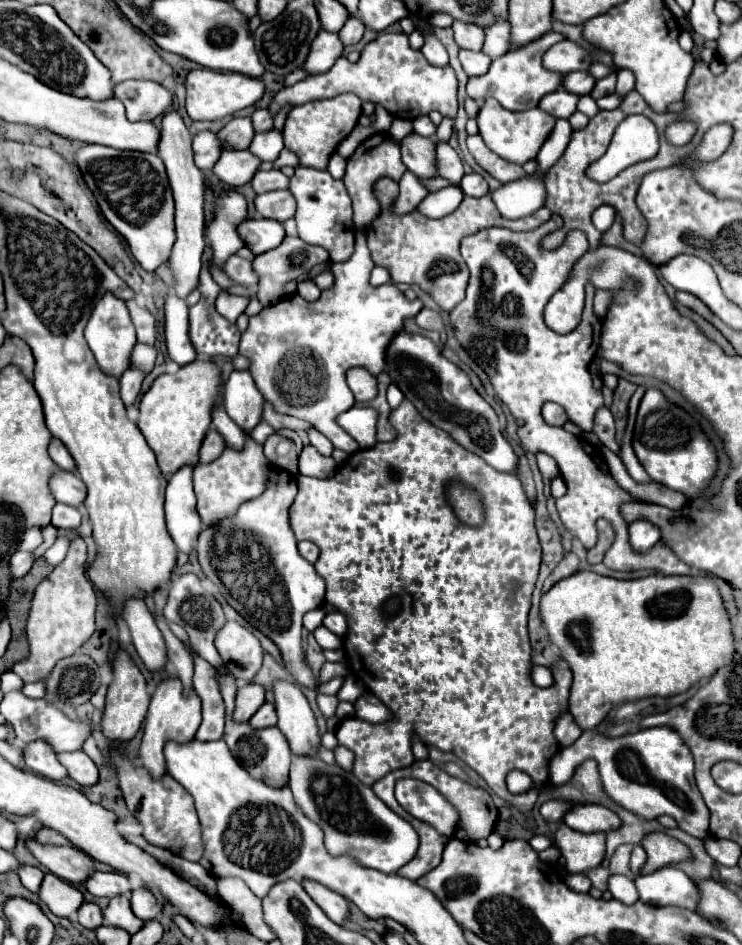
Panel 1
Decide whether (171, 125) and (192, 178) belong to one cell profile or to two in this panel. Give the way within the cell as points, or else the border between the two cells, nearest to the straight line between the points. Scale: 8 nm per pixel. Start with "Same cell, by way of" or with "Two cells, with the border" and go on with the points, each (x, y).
Same cell, by way of (186, 152)

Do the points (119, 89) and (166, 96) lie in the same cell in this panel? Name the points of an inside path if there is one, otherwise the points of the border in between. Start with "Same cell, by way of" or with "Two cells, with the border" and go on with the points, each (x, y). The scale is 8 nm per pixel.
Same cell, by way of (142, 85)

